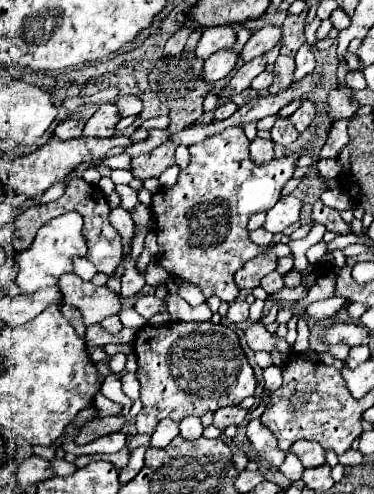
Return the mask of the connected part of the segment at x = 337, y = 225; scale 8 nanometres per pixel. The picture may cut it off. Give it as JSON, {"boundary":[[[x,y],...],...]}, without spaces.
{"boundary":[[[320,200],[314,204],[312,220],[324,224],[324,226],[326,226],[330,232],[334,232],[334,234],[352,234],[352,232],[354,232],[354,230],[350,228],[350,224],[346,224],[346,222],[340,218],[340,212],[338,212],[338,210],[324,206]]]}

